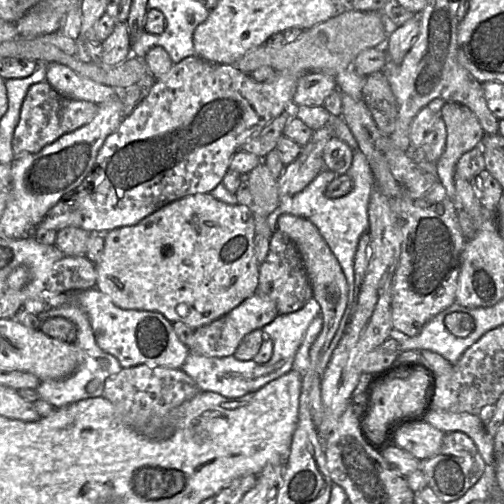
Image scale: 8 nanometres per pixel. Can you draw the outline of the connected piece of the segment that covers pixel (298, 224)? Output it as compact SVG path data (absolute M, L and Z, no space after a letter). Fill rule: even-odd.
M282 214L277 219L276 228L286 234L295 244L310 280L312 297L316 299L321 308L322 328L309 351L310 360L313 365L315 365L319 357L321 357L330 346L346 311L348 305L347 280L337 258L325 242L317 227L308 219L291 214Z

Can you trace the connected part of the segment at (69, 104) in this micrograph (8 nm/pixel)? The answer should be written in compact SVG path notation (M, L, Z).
M46 80L33 84L27 91L21 107L20 119L13 134L14 159L26 154L37 153L63 135L86 125L97 114L98 106L94 102L63 96Z

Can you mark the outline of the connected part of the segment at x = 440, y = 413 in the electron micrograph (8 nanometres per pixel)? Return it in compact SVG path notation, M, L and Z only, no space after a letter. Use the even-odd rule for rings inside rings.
M428 409L423 413L419 422L427 422L443 432L462 432L476 445L485 465L494 464L494 441L477 415L466 412L453 413L444 410Z

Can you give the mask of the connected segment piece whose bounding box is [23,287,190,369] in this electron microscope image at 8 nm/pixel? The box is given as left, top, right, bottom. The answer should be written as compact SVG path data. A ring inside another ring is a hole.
M96 287L73 293L43 293L40 298L26 300L23 309L38 315L70 303L76 303L83 309L89 318L97 345L113 355L123 368L148 365L181 369L190 354L189 348L177 337L172 323L161 313L119 308Z

